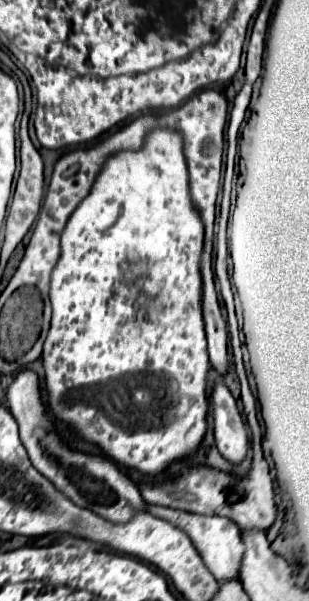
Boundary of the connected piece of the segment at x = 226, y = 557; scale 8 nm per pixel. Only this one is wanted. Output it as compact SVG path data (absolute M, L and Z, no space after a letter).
M146 505L146 511L162 517L166 521L174 521L178 523L178 527L182 527L182 531L190 533L190 539L194 543L194 547L200 551L206 567L214 573L214 577L220 579L234 579L240 573L240 559L244 553L244 545L240 539L240 529L236 527L236 523L232 523L230 519L218 517L218 515L198 515L198 513L190 513L190 511L180 511L180 509L170 509L170 507L160 507L160 505Z

